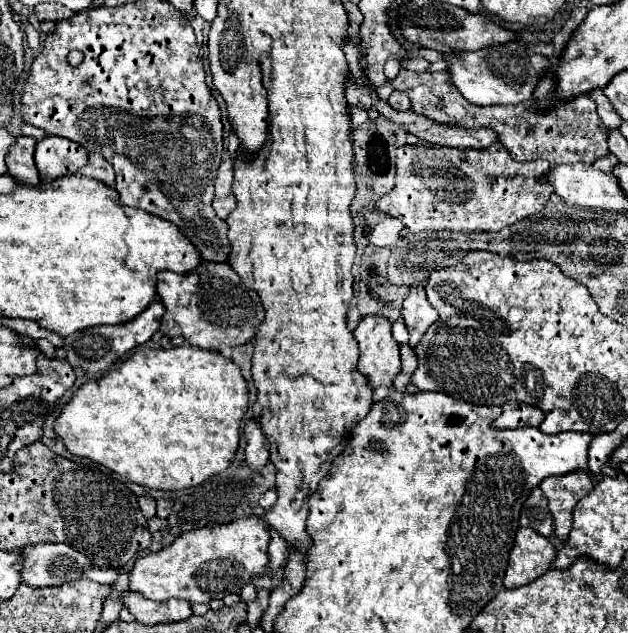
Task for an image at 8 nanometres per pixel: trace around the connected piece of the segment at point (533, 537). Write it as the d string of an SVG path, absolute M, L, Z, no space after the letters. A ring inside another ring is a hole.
M520 527L504 575L504 587L514 589L532 583L554 565L554 559L556 547L550 539L538 535L530 527Z

